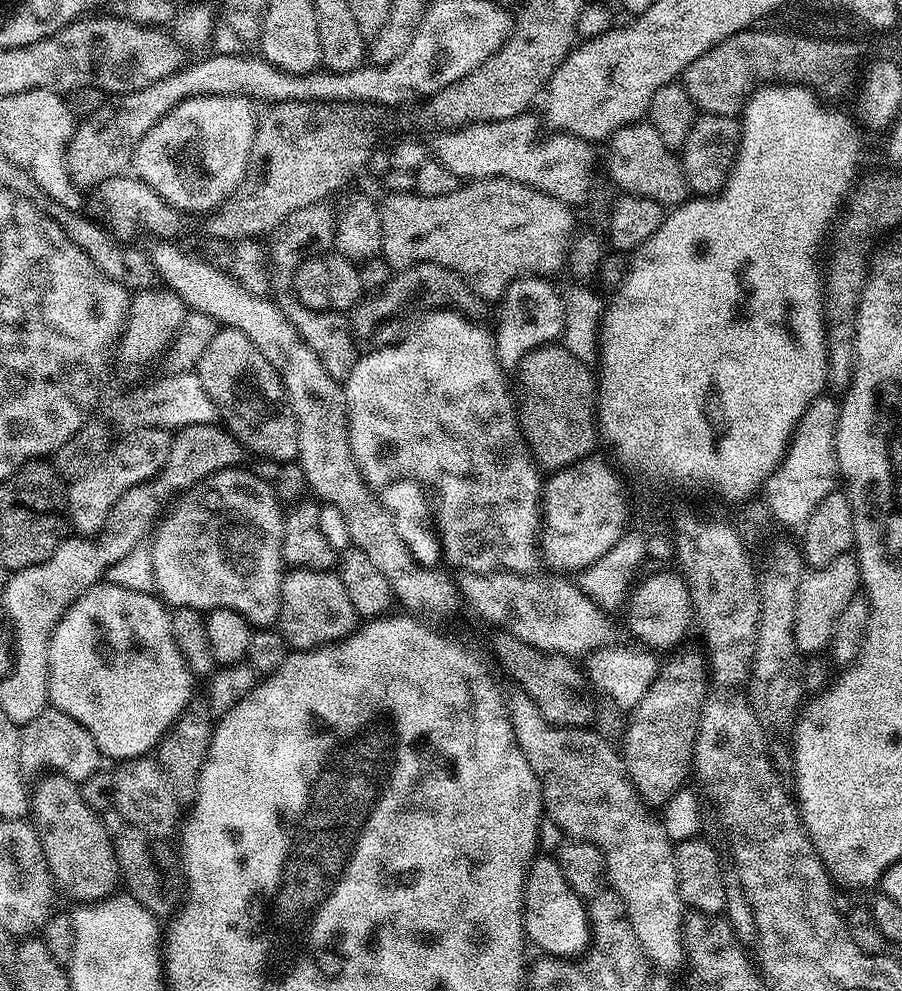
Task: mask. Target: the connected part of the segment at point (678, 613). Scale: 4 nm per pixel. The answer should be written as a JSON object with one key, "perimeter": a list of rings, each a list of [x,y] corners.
{"perimeter":[[[658,572],[641,582],[633,589],[626,606],[628,624],[647,647],[670,648],[683,640],[694,622],[695,611],[687,581],[679,573]]]}

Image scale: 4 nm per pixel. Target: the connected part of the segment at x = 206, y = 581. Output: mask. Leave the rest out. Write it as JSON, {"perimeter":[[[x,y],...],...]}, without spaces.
{"perimeter":[[[237,466],[215,472],[204,481],[198,483],[190,490],[184,492],[169,512],[159,521],[150,542],[150,554],[152,564],[152,577],[155,589],[161,599],[171,607],[198,609],[209,612],[214,609],[234,609],[247,618],[253,627],[273,627],[278,621],[281,612],[281,590],[284,581],[286,565],[281,558],[282,534],[284,533],[285,511],[282,510],[282,502],[277,489],[271,486],[258,475],[244,470],[245,467]]]}

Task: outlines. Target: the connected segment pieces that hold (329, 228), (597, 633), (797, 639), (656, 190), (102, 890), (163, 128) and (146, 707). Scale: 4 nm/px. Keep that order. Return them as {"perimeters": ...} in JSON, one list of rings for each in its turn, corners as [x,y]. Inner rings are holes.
{"perimeters":[[[[321,202],[314,206],[302,206],[302,210],[294,210],[290,218],[276,229],[271,237],[270,244],[270,272],[274,277],[274,288],[284,292],[278,296],[278,303],[288,315],[288,320],[298,330],[298,334],[318,354],[322,366],[335,380],[345,381],[358,359],[358,341],[352,331],[351,323],[347,319],[341,318],[336,314],[329,314],[327,311],[315,312],[307,309],[302,302],[296,300],[293,293],[289,291],[295,270],[298,265],[312,257],[323,257],[333,251],[336,243],[336,222],[337,213],[328,209],[327,203]],[[332,315],[332,316],[330,316]],[[340,319],[340,320],[339,320]]],[[[461,571],[458,576],[458,587],[460,589],[460,599],[465,605],[469,604],[482,619],[488,624],[493,624],[493,629],[501,632],[509,632],[514,634],[514,638],[522,638],[522,642],[530,642],[530,646],[534,646],[538,650],[543,652],[559,652],[562,656],[571,656],[573,658],[584,658],[589,653],[595,651],[596,648],[605,647],[608,644],[613,643],[614,637],[612,637],[612,624],[609,617],[597,607],[596,603],[590,599],[580,589],[579,583],[570,581],[571,579],[565,578],[560,574],[547,574],[548,576],[540,576],[541,574],[525,574],[522,572],[465,572]]],[[[852,552],[834,558],[827,566],[811,569],[796,584],[797,614],[794,617],[794,642],[801,654],[820,654],[829,647],[834,624],[842,610],[858,595],[862,585],[860,567]]],[[[637,122],[627,124],[625,128],[618,130],[610,137],[611,144],[612,149],[608,152],[608,168],[612,171],[617,186],[621,188],[619,190],[621,193],[629,196],[650,198],[654,202],[665,206],[682,204],[689,199],[690,189],[684,177],[684,165],[681,157],[673,149],[668,148],[666,142],[662,142],[662,138],[658,138],[658,130],[654,130],[652,123]]],[[[44,774],[39,777],[35,782],[34,787],[30,792],[30,820],[35,825],[37,834],[41,838],[42,850],[45,851],[46,862],[49,864],[49,872],[52,875],[52,880],[55,887],[65,892],[70,899],[76,900],[75,902],[91,902],[93,900],[105,900],[107,896],[113,895],[121,887],[122,881],[120,878],[120,867],[118,866],[118,858],[116,857],[116,845],[114,843],[113,833],[108,833],[108,828],[103,824],[101,813],[90,810],[90,806],[86,806],[86,802],[82,799],[80,793],[79,783],[72,781],[70,778],[59,774]]],[[[195,96],[174,106],[174,110],[167,112],[149,130],[146,138],[138,142],[134,161],[135,175],[180,212],[215,212],[228,197],[235,194],[244,175],[248,173],[258,123],[258,112],[252,107],[253,101],[246,96]]],[[[101,582],[86,590],[72,607],[68,609],[64,617],[57,624],[49,642],[49,701],[51,707],[65,712],[74,721],[81,723],[94,738],[98,750],[104,758],[112,762],[129,760],[135,756],[149,755],[159,745],[160,740],[172,728],[172,724],[180,715],[188,709],[188,705],[194,699],[192,693],[194,677],[191,670],[186,666],[182,654],[178,654],[178,646],[174,646],[174,634],[170,630],[170,612],[167,607],[152,592],[139,592],[138,590],[126,590],[117,584]]]]}

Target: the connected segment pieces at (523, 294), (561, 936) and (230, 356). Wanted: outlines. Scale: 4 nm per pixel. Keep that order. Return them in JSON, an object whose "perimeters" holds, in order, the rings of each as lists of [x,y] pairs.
{"perimeters":[[[[529,274],[510,282],[504,291],[504,297],[498,302],[500,317],[494,327],[496,357],[504,369],[515,369],[520,359],[530,354],[530,350],[561,339],[564,330],[564,298],[561,289],[556,289],[552,283],[551,279]]],[[[537,855],[528,868],[524,883],[524,934],[541,948],[541,953],[561,958],[579,958],[588,951],[592,926],[588,923],[585,901],[566,882],[562,866],[555,855]]],[[[221,327],[214,334],[210,346],[202,353],[195,372],[206,386],[206,394],[222,413],[222,424],[249,453],[265,456],[268,460],[292,462],[300,455],[298,450],[298,422],[284,391],[279,374],[262,358],[262,350],[250,342],[242,330]]]]}

